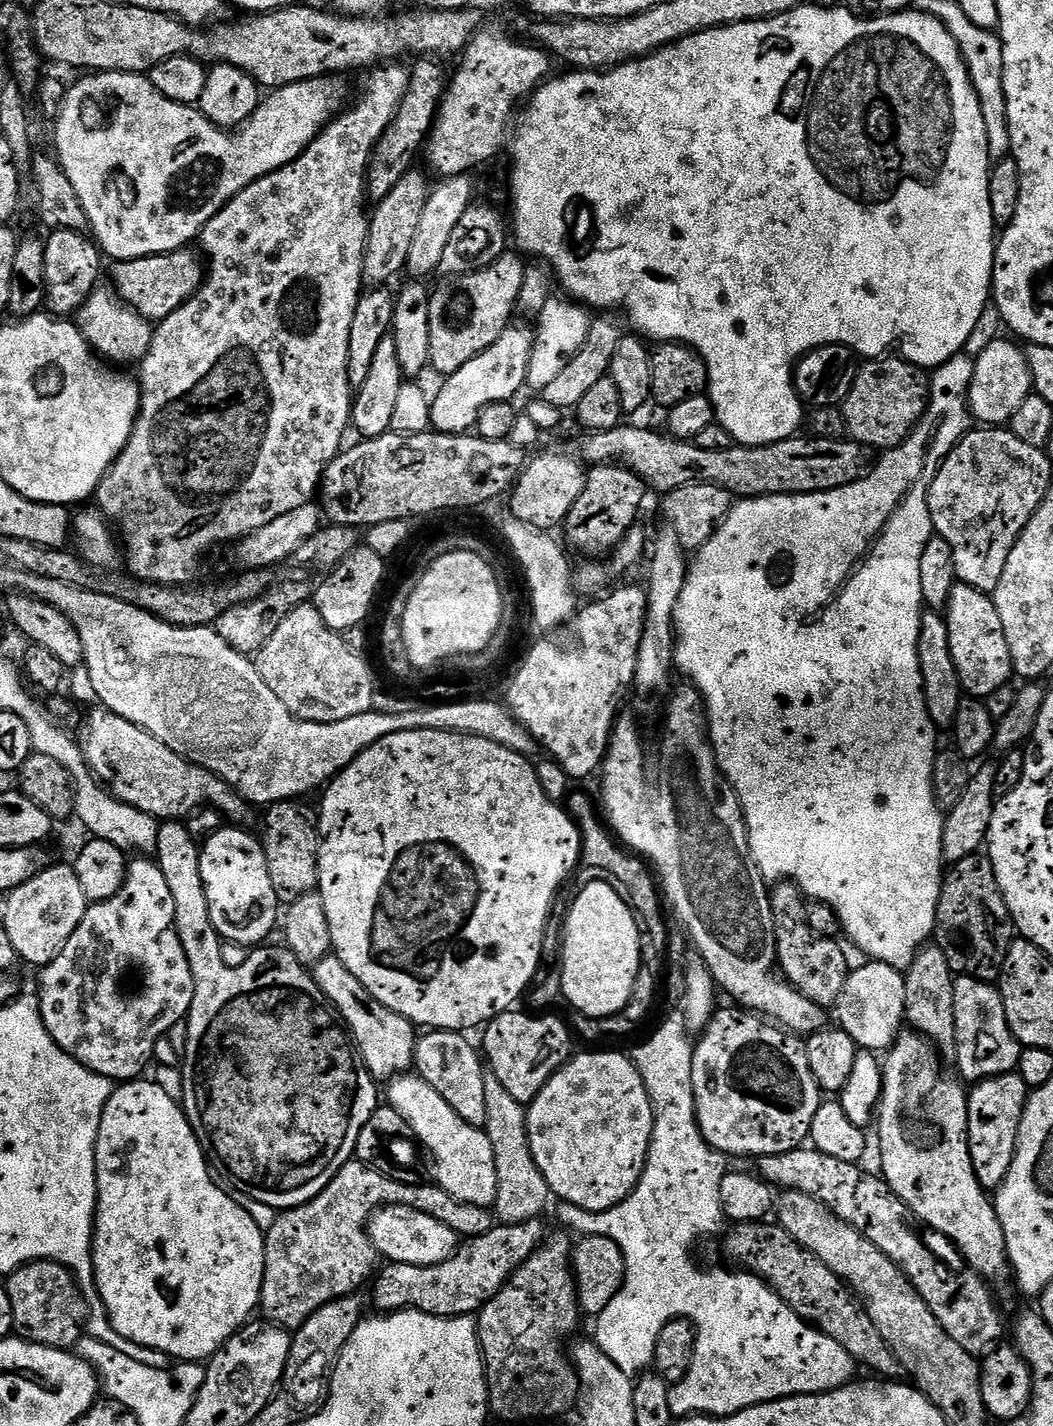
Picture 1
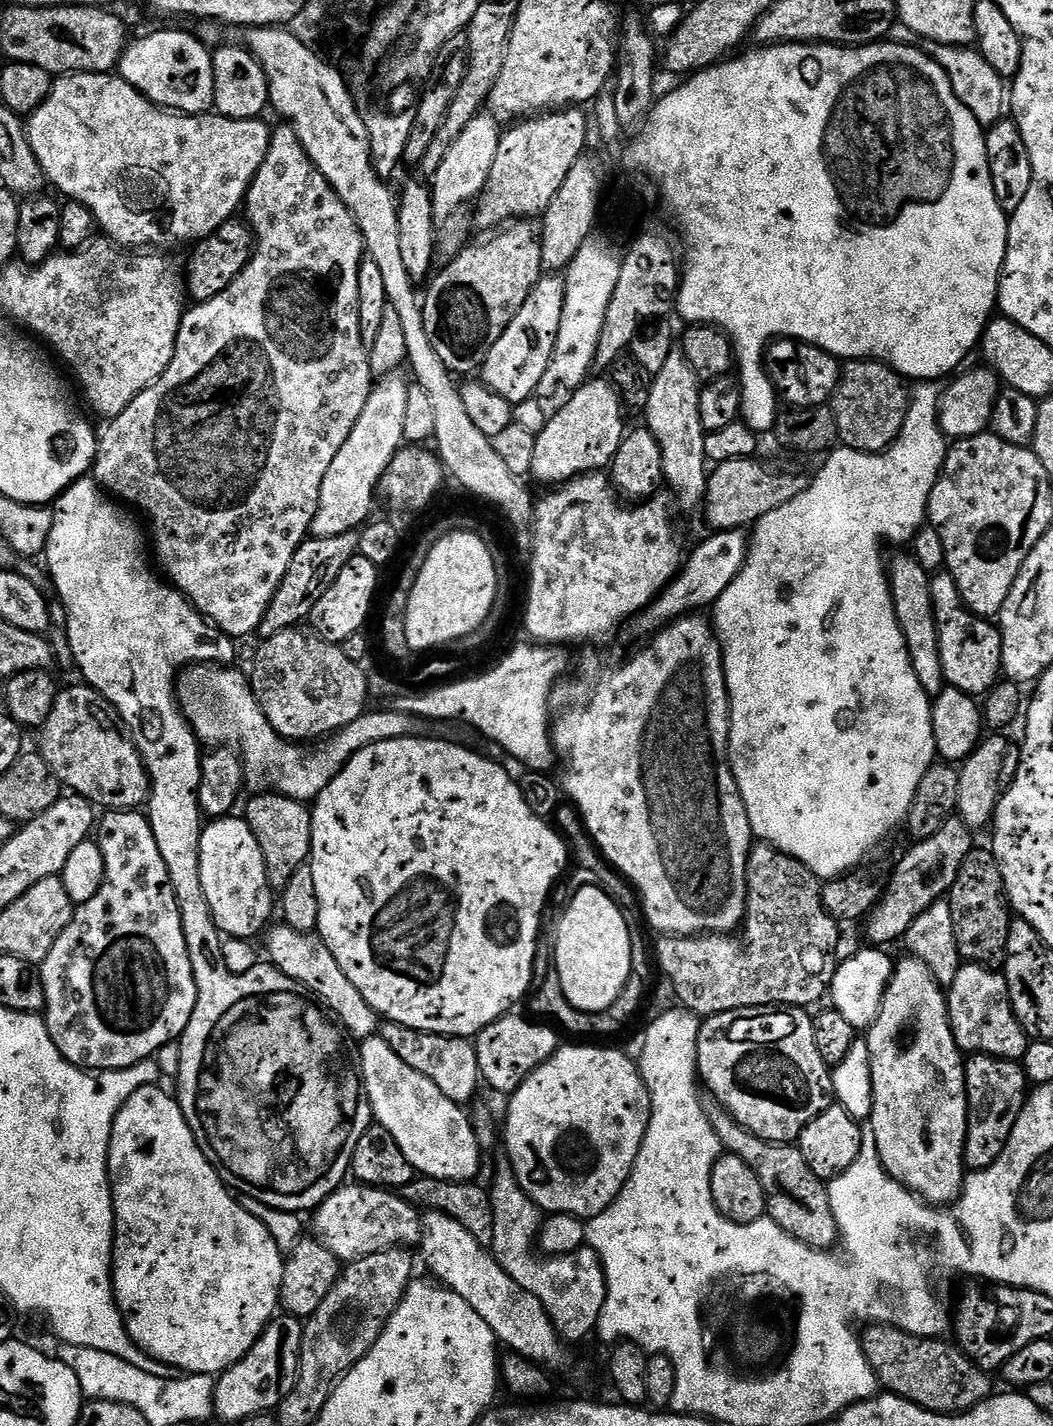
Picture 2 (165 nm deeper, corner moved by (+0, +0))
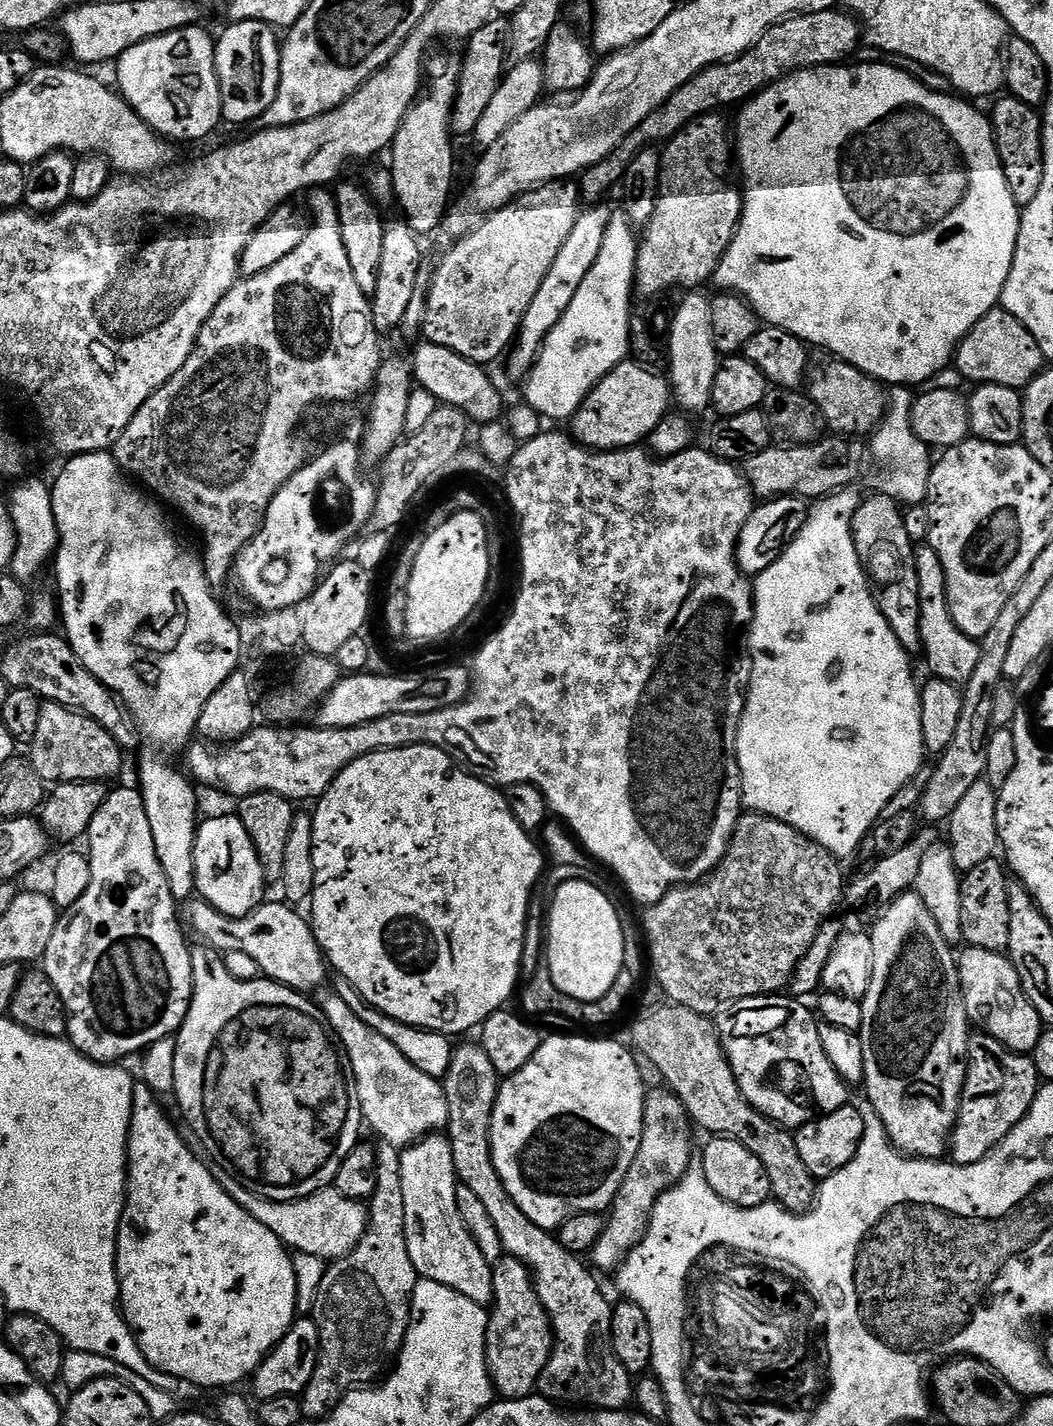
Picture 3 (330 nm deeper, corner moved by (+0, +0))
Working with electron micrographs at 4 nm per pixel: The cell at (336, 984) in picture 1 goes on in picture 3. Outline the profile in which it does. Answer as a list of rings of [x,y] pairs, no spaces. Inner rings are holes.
[[[193,898],[183,905],[182,924],[189,933],[197,936],[197,941],[207,947],[225,952],[247,954],[258,962],[261,973],[267,979],[284,984],[295,992],[312,994],[315,988],[324,984],[330,973],[330,965],[312,933],[311,923],[299,916],[295,907],[287,903],[261,903],[250,914],[245,916],[227,916],[218,911],[213,904],[207,904],[203,898]]]

